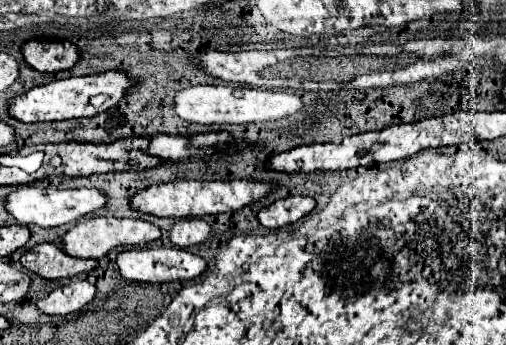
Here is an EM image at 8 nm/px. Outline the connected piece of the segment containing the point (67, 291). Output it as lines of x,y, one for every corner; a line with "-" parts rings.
73,281
53,289
49,295
37,301
37,307
45,315
67,315
85,307
95,295
95,285
87,281

